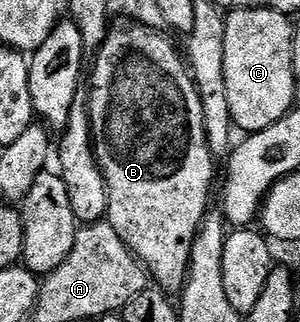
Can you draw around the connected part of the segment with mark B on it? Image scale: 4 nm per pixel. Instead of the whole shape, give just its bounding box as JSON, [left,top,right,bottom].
[86,27,214,294]

